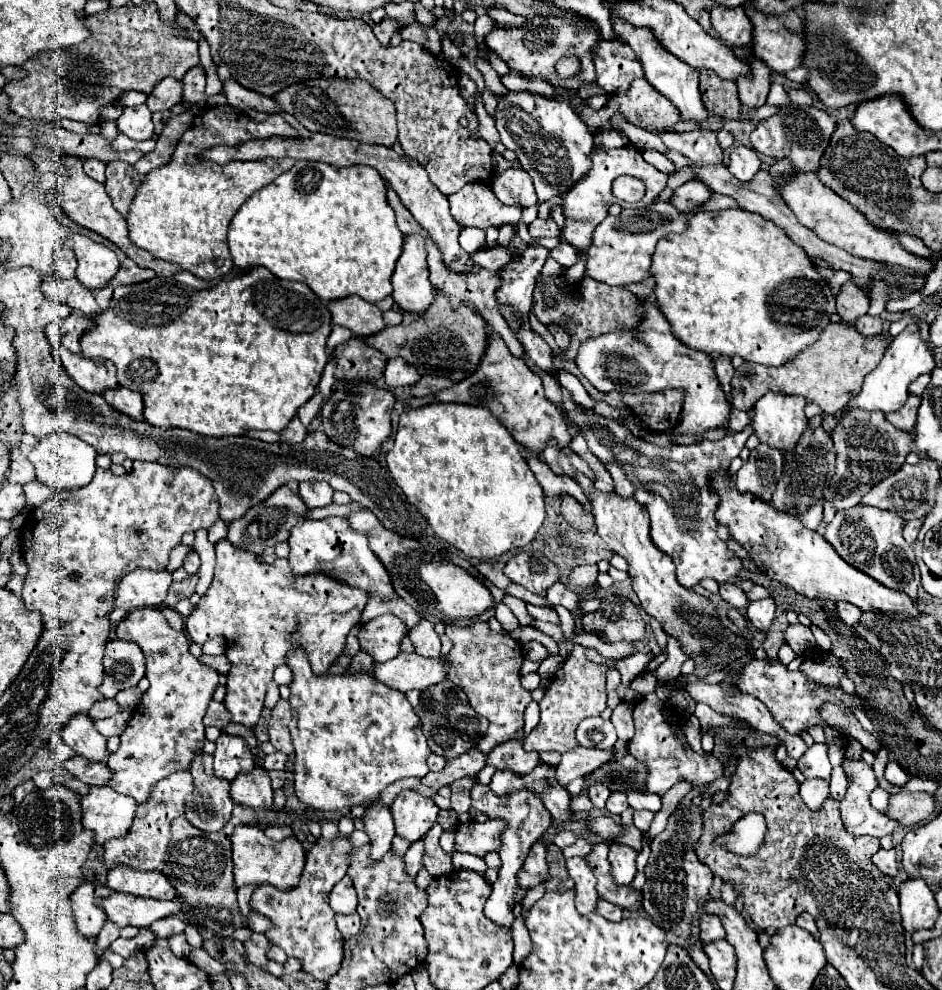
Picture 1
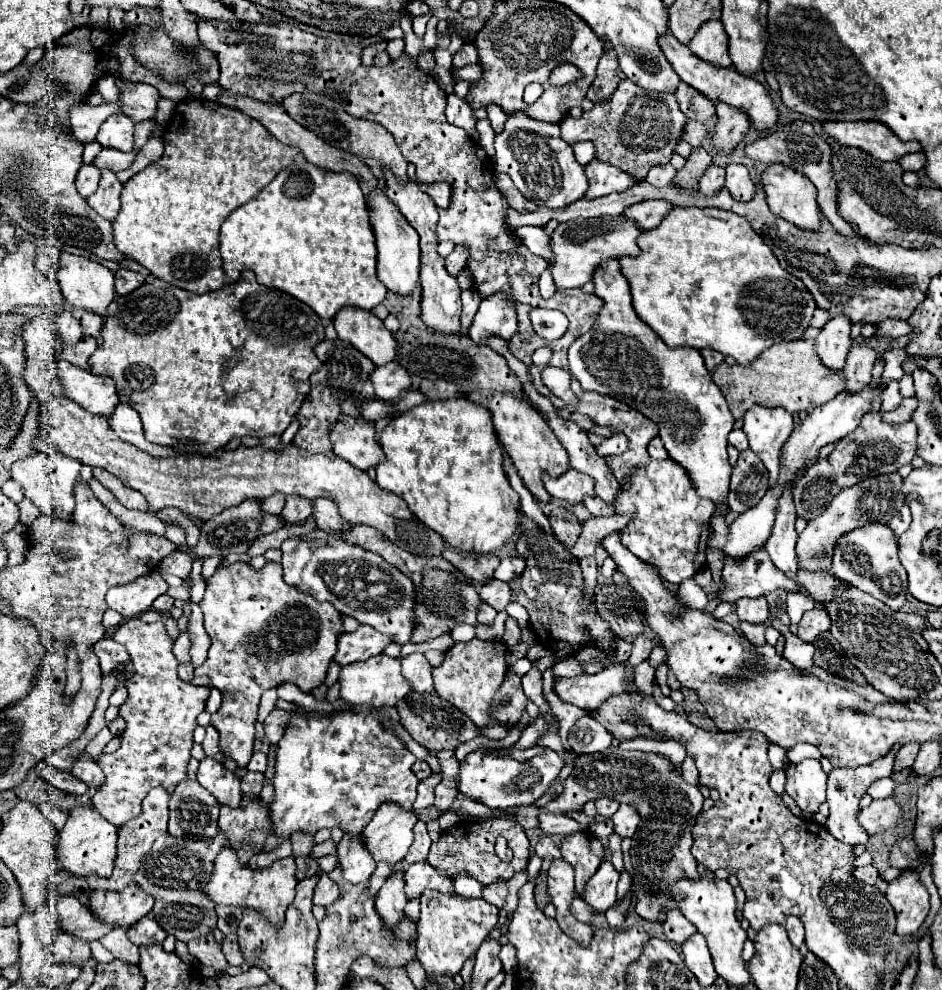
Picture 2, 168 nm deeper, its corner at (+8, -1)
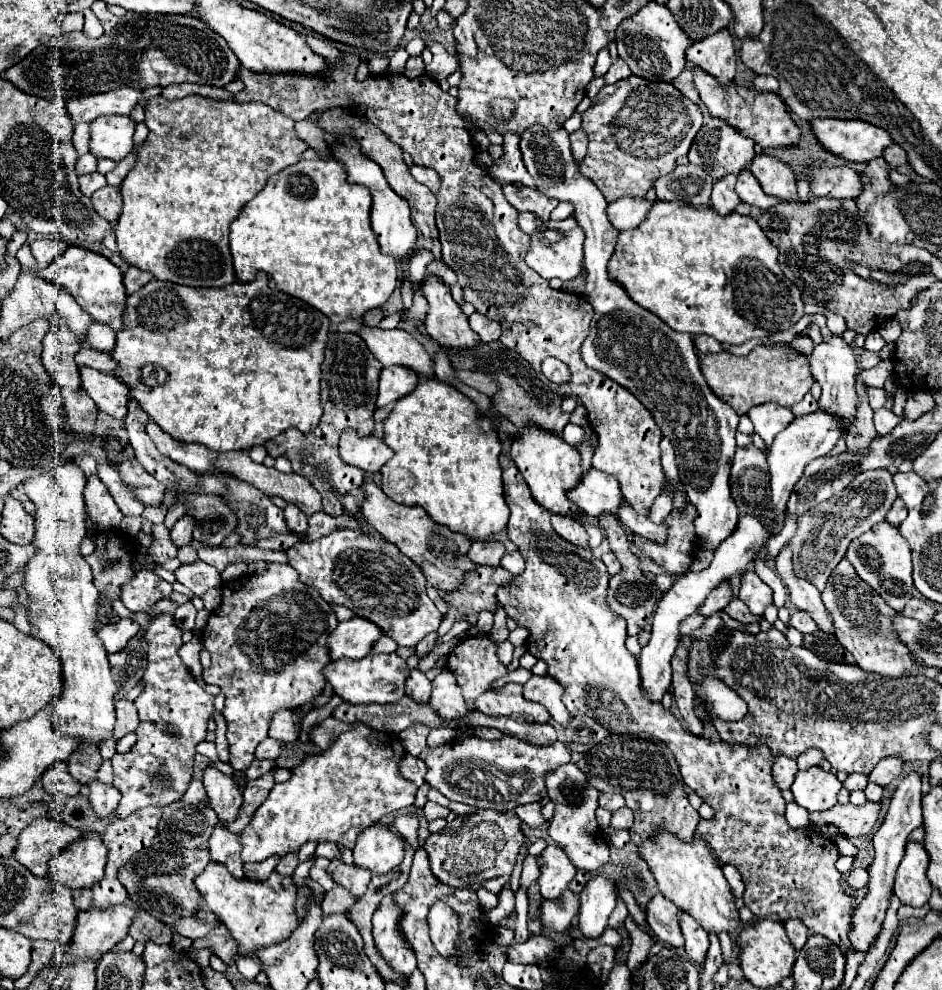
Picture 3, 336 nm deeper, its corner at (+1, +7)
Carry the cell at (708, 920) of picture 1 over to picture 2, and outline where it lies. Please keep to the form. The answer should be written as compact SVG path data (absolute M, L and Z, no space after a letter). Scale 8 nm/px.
M675 908L675 910L667 912L665 924L663 924L663 932L665 932L665 936L671 942L675 942L675 944L681 946L687 940L687 936L693 936L697 932L697 928Z

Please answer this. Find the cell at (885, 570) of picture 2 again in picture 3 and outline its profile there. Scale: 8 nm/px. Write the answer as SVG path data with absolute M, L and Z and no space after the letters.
M888 522L876 524L872 530L862 534L858 540L854 540L846 552L846 558L856 568L858 576L870 584L890 608L896 612L902 612L906 602L912 598L912 560L910 560L910 546L906 544L906 538L898 532L896 526Z

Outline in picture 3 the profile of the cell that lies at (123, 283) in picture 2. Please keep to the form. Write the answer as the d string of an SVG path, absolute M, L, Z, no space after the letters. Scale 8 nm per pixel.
M130 266L128 272L124 274L124 286L126 286L126 292L128 292L128 294L134 294L138 288L146 286L150 280L152 280L152 274L150 274L150 272L144 272L144 270L140 270L140 268Z

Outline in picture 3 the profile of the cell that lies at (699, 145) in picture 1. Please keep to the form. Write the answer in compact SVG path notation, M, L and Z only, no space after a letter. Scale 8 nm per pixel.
M724 176L722 180L718 180L714 184L714 190L712 190L712 208L720 214L720 216L726 216L730 212L736 210L736 206L740 204L740 198L738 194L734 192L734 184L736 184L736 176Z

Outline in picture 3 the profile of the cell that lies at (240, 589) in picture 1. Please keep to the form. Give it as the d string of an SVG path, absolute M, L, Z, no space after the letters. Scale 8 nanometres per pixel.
M268 564L264 576L248 576L222 584L222 604L210 612L208 624L200 632L204 648L212 656L210 668L204 670L208 684L220 686L226 696L224 718L228 724L230 766L244 772L254 760L256 746L268 736L268 726L278 710L294 710L314 700L326 686L322 668L330 662L328 636L338 626L332 606L312 588L298 580L298 572L290 564Z

